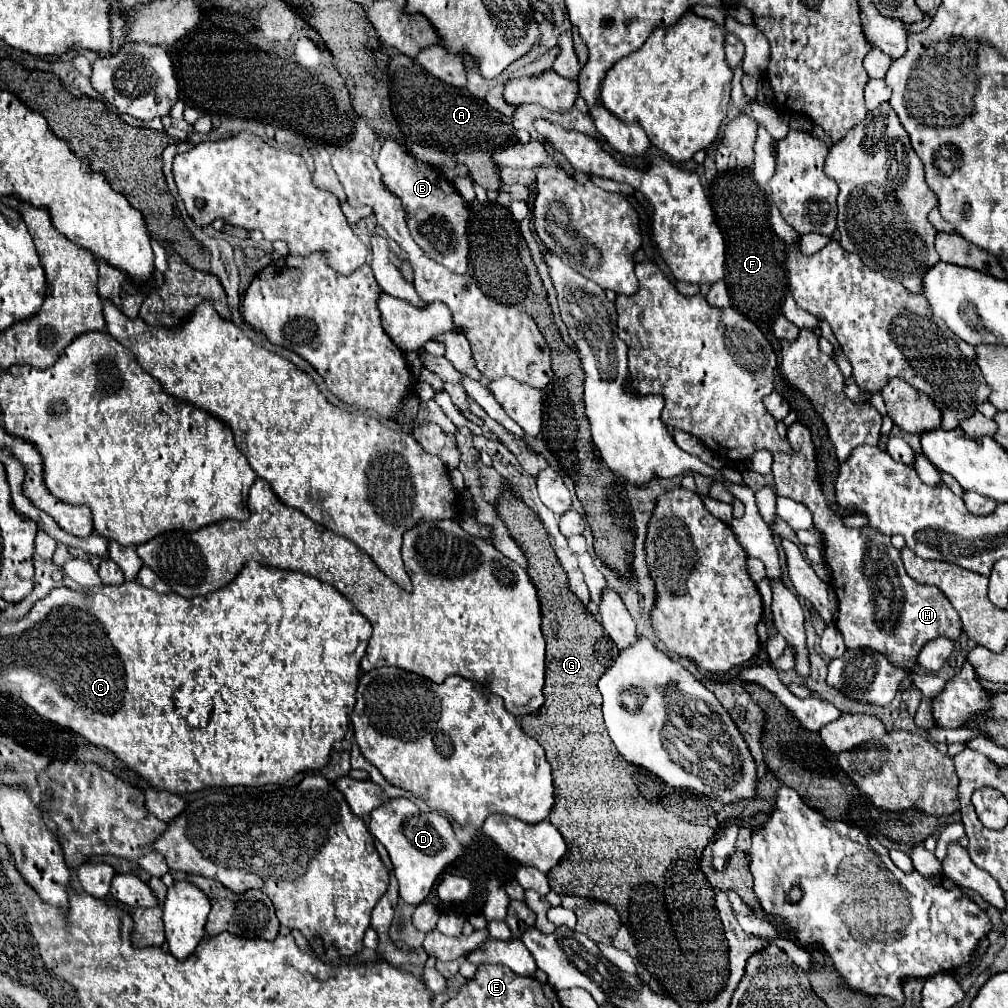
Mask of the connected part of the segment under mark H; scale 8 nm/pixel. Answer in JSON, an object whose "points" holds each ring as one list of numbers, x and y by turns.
{"points":[[795,421,789,425,787,439,793,445,793,453,773,455,775,489,779,495,807,505,807,509,813,513,815,529,823,533,825,565,833,575,829,585,835,589,839,603,837,629,845,639,845,647,869,647,887,655,893,665,913,669,913,661,927,641,939,635,959,639,959,613,953,609,941,589,933,585,921,585,907,575,899,551,891,545,891,537,879,529,871,529,869,525,861,529,849,529,843,523,845,517,827,505,827,499,821,491,814,444,805,424]]}

